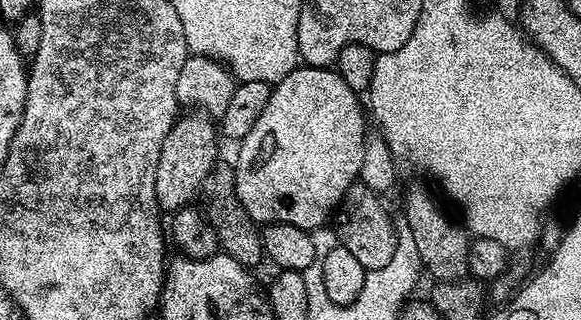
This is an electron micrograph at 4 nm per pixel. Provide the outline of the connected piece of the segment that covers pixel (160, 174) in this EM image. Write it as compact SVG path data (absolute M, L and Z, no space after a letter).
M190 111L173 123L167 138L163 138L163 150L159 153L159 170L155 172L158 208L172 214L192 205L198 199L207 174L211 174L213 165L219 160L217 140L219 141L218 125L200 111Z

